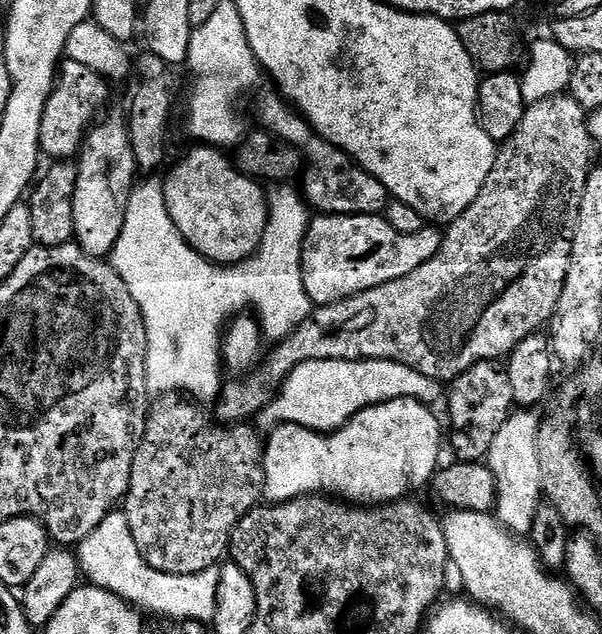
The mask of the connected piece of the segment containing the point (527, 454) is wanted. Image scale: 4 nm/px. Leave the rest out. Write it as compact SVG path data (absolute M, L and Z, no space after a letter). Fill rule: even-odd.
M522 408L510 413L509 418L499 427L487 458L488 467L495 475L497 484L495 516L513 535L529 534L535 511L543 503L539 463L539 431L542 418L536 417L535 413L532 408Z

